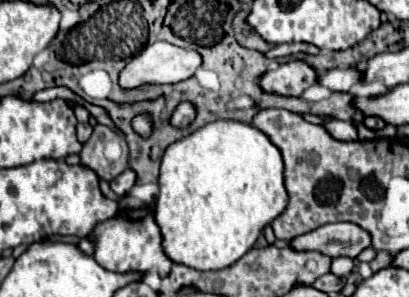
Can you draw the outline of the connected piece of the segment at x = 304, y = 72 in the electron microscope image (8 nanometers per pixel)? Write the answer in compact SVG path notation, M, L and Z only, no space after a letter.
M291 60L269 68L261 76L261 86L265 92L277 92L281 96L301 96L309 86L317 82L317 72L309 68L303 60Z

